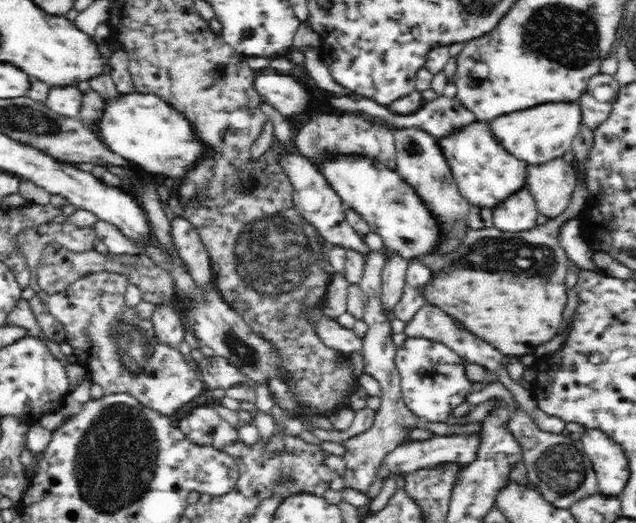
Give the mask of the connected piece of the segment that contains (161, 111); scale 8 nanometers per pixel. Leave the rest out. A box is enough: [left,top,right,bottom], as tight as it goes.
[93,92,203,180]

